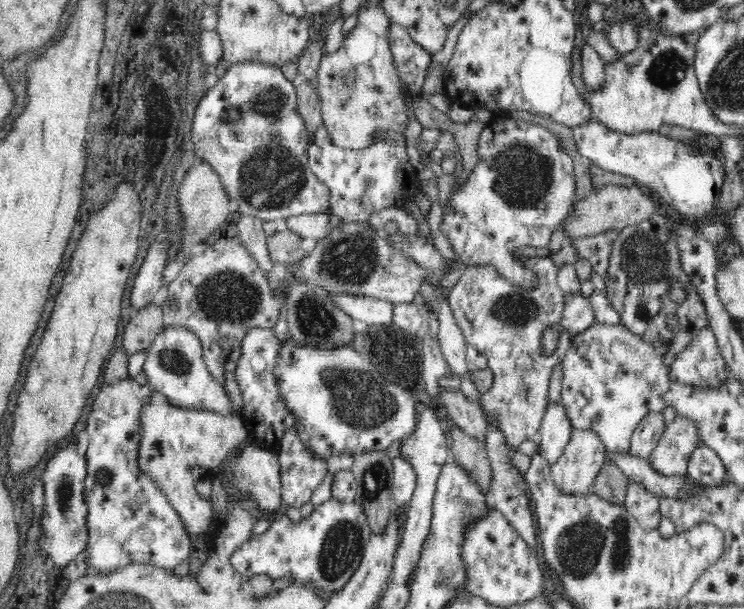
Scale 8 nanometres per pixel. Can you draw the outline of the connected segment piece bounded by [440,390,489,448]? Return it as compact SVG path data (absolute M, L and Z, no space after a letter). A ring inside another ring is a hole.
M461 390L455 393L441 391L440 401L445 406L452 424L486 448L489 428L477 403L468 401Z

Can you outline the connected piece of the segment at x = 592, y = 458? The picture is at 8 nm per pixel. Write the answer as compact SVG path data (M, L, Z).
M593 424L588 428L574 428L564 452L551 465L556 486L570 494L591 490L593 478L608 462L607 454L605 442Z

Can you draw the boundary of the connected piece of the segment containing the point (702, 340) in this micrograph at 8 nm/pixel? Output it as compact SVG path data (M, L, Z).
M707 320L707 324L700 330L699 338L676 356L668 366L668 376L672 382L707 382L714 386L724 374L725 360L717 347L717 339Z

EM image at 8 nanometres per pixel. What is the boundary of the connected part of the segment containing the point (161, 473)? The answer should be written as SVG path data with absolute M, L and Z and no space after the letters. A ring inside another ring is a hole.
M156 393L151 403L144 409L144 429L141 440L140 464L149 474L157 478L172 506L183 516L183 523L191 533L208 533L207 527L213 518L211 501L204 501L197 492L197 484L202 474L223 464L234 452L246 442L248 431L238 415L232 412L222 415L213 411L196 411L190 409L177 409L168 405L168 399Z

